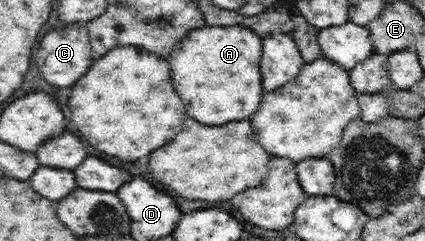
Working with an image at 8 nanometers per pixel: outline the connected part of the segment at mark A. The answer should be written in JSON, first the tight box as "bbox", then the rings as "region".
{"bbox":[168,25,262,125],"region":[[[230,25],[228,31],[220,27],[210,27],[210,29],[196,29],[190,31],[188,39],[184,39],[184,51],[190,53],[172,53],[168,59],[172,65],[174,73],[174,89],[182,97],[186,105],[186,111],[200,123],[204,125],[222,125],[226,121],[234,121],[240,117],[248,117],[258,109],[258,103],[262,99],[262,77],[260,77],[260,39],[254,31],[244,29],[240,25]]]}

